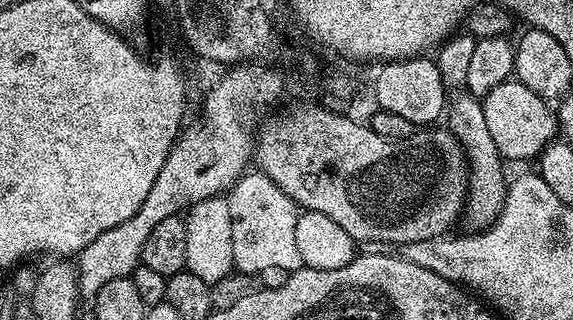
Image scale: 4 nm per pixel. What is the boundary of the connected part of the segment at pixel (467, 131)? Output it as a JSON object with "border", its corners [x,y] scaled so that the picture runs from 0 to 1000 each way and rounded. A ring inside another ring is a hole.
{"border":[[[798,288],[798,294],[782,309],[780,319],[780,381],[782,403],[789,406],[791,422],[805,444],[806,463],[812,469],[812,488],[818,513],[818,603],[815,609],[815,653],[808,672],[810,691],[820,694],[827,722],[846,716],[848,706],[859,706],[867,691],[867,672],[874,666],[878,638],[881,634],[881,597],[885,591],[885,553],[881,556],[881,531],[878,497],[867,478],[864,463],[864,438],[857,438],[857,413],[850,400],[850,375],[843,366],[843,338],[839,334],[841,309],[817,288]]]}

